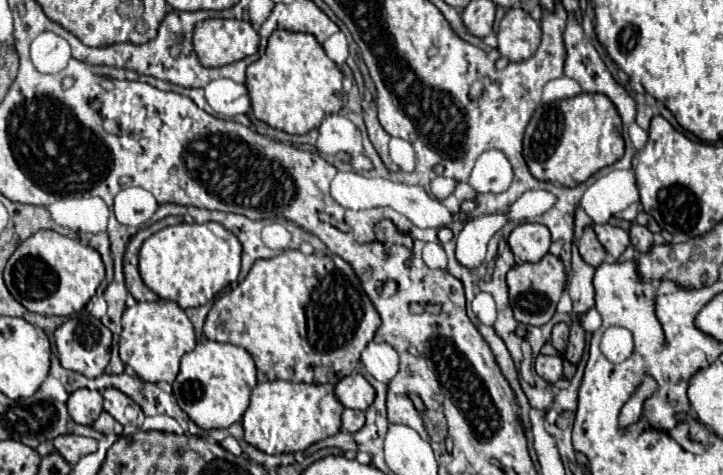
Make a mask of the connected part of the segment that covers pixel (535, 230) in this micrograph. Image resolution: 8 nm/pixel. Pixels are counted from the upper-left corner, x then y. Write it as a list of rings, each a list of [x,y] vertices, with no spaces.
[[[520,223],[508,237],[510,249],[518,261],[538,263],[550,247],[550,231],[540,223]]]

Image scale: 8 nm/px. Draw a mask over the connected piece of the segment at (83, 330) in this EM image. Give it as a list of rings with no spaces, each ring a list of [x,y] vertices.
[[[76,315],[70,317],[64,325],[60,325],[54,333],[56,349],[58,349],[58,359],[64,369],[82,373],[86,377],[98,377],[104,373],[108,361],[110,361],[110,345],[112,345],[112,331],[102,325],[100,319],[92,315]]]

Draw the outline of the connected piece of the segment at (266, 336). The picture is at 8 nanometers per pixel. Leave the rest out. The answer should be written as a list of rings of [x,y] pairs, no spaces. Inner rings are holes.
[[[284,251],[272,259],[260,259],[252,265],[248,277],[230,293],[214,301],[206,317],[203,334],[212,341],[226,341],[244,347],[258,369],[258,381],[292,381],[314,385],[336,385],[360,363],[360,355],[374,339],[380,327],[380,315],[364,293],[352,267],[338,255],[304,255],[302,251]]]

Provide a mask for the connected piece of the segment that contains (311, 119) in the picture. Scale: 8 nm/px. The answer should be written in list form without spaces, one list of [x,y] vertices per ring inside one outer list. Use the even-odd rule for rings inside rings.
[[[276,29],[270,35],[266,53],[248,65],[246,87],[252,99],[252,113],[266,125],[304,135],[316,129],[326,115],[342,109],[342,71],[324,53],[314,35]]]

